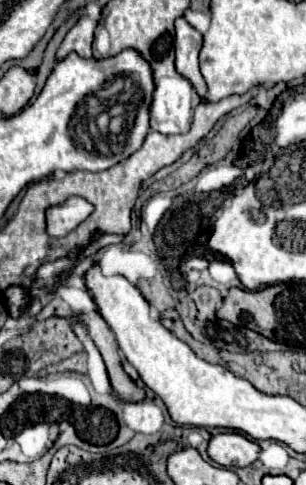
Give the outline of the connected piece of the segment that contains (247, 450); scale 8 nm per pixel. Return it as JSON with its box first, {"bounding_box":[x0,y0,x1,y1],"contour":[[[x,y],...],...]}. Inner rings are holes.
{"bounding_box":[208,432,260,468],"contour":[[[222,432],[210,438],[208,442],[208,456],[220,464],[230,468],[250,466],[260,454],[260,446],[236,432]]]}

